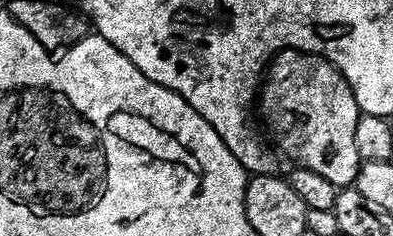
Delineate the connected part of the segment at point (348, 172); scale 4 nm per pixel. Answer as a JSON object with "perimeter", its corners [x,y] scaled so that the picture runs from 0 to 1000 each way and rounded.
{"perimeter":[[[720,203],[692,237],[672,297],[654,403],[654,470],[690,564],[702,627],[746,682],[758,712],[796,725],[837,763],[855,797],[896,788],[919,703],[901,610],[908,513],[919,483],[896,369],[865,301],[830,246],[791,220]]]}

